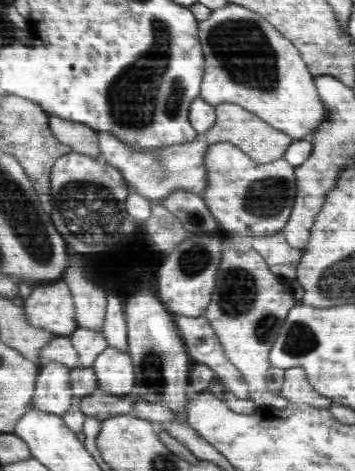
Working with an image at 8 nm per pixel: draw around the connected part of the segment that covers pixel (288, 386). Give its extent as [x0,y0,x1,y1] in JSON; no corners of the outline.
[279,368,333,409]

